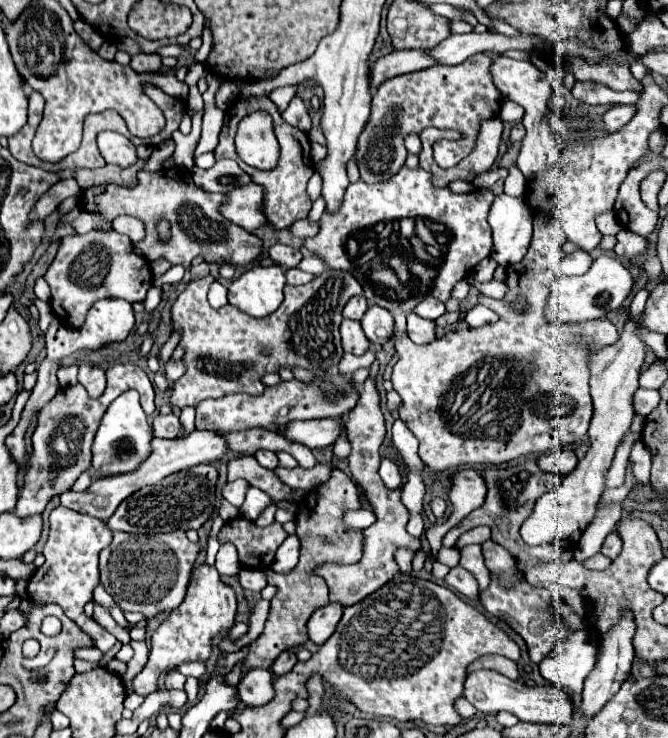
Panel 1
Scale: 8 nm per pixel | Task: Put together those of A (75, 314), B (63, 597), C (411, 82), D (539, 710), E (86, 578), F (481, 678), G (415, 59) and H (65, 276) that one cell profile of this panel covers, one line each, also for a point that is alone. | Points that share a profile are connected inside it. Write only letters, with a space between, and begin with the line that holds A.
A H
B E
C
D F
G

